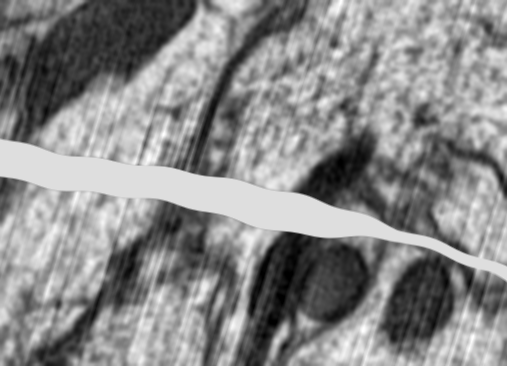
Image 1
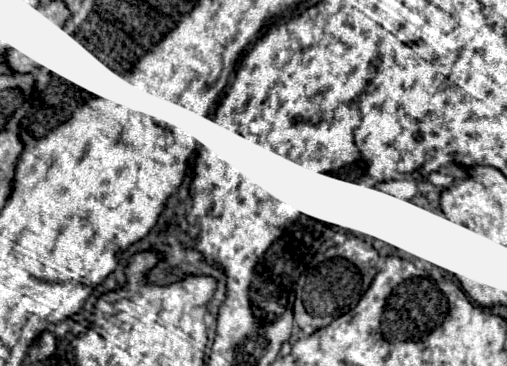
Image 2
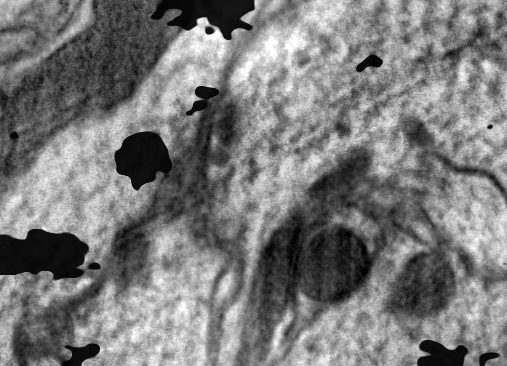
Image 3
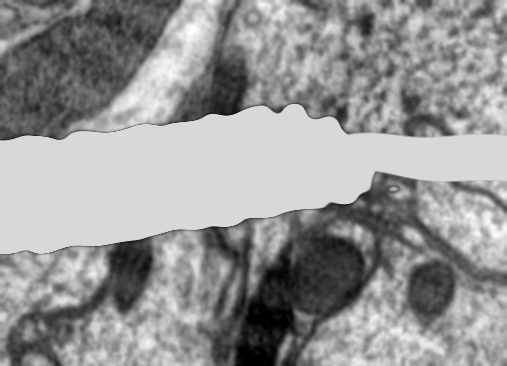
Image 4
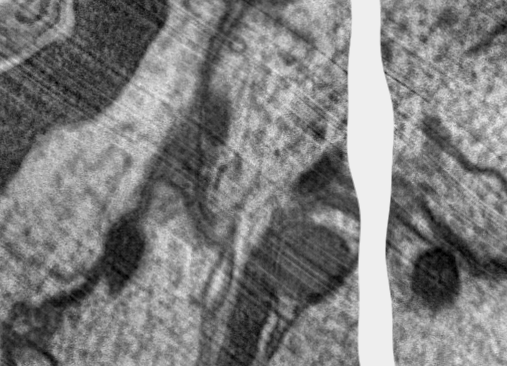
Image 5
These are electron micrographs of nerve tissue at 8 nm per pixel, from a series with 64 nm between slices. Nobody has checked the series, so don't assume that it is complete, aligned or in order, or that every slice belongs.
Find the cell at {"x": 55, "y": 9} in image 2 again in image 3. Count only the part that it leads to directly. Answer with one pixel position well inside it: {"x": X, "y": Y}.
{"x": 8, "y": 45}

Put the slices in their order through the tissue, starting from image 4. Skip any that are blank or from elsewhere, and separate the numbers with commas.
4, 5, 3, 1, 2

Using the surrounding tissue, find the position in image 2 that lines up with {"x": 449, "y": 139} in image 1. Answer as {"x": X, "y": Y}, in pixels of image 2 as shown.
{"x": 448, "y": 150}

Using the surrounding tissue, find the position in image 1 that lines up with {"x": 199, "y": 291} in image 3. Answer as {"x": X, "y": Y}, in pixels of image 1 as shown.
{"x": 196, "y": 301}

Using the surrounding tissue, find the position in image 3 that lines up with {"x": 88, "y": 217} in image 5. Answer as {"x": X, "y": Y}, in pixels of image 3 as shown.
{"x": 95, "y": 216}

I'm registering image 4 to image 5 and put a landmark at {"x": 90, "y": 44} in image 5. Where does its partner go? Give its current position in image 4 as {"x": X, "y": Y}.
{"x": 108, "y": 17}

